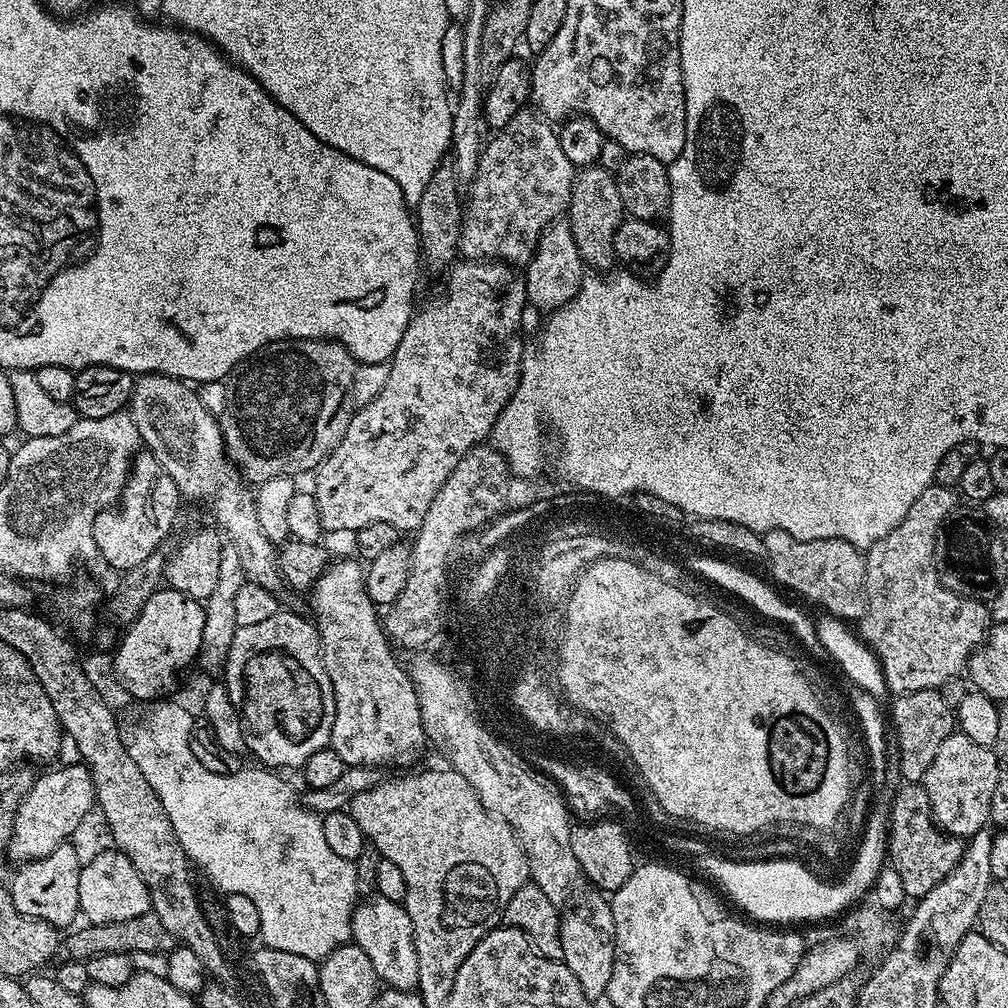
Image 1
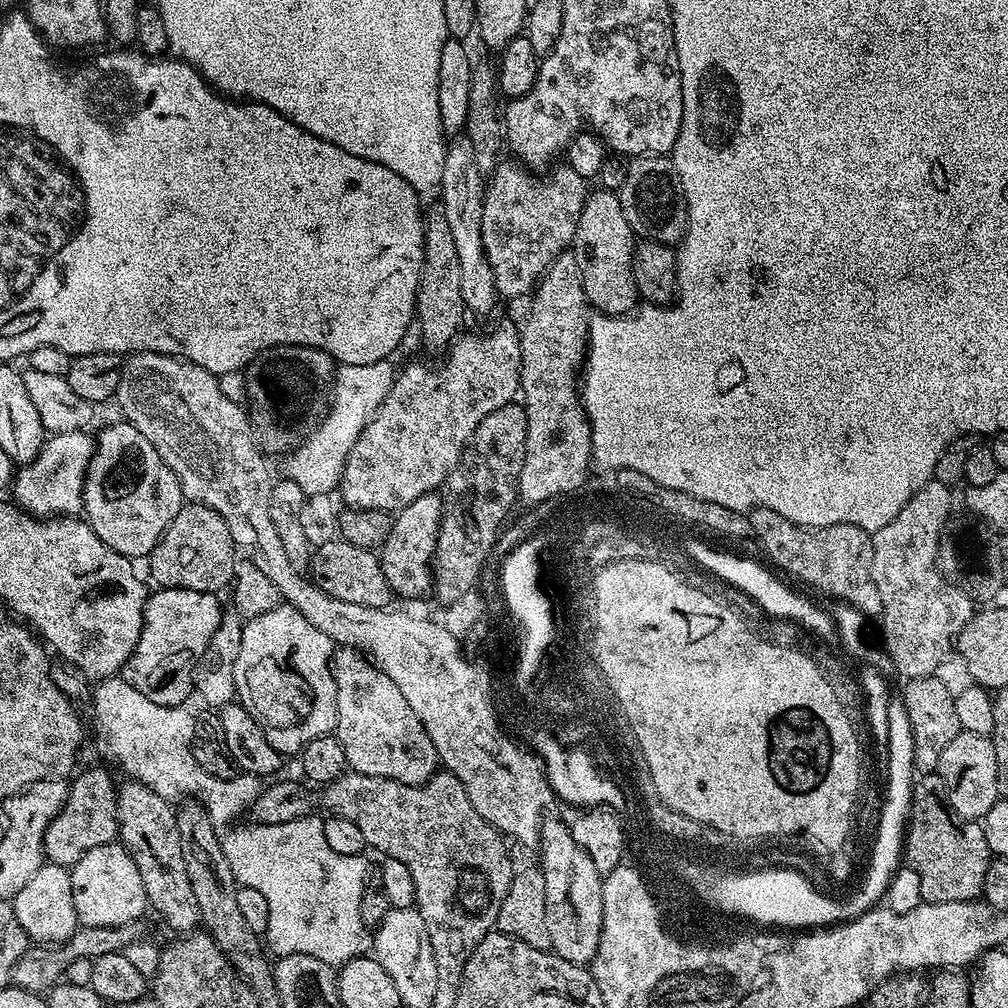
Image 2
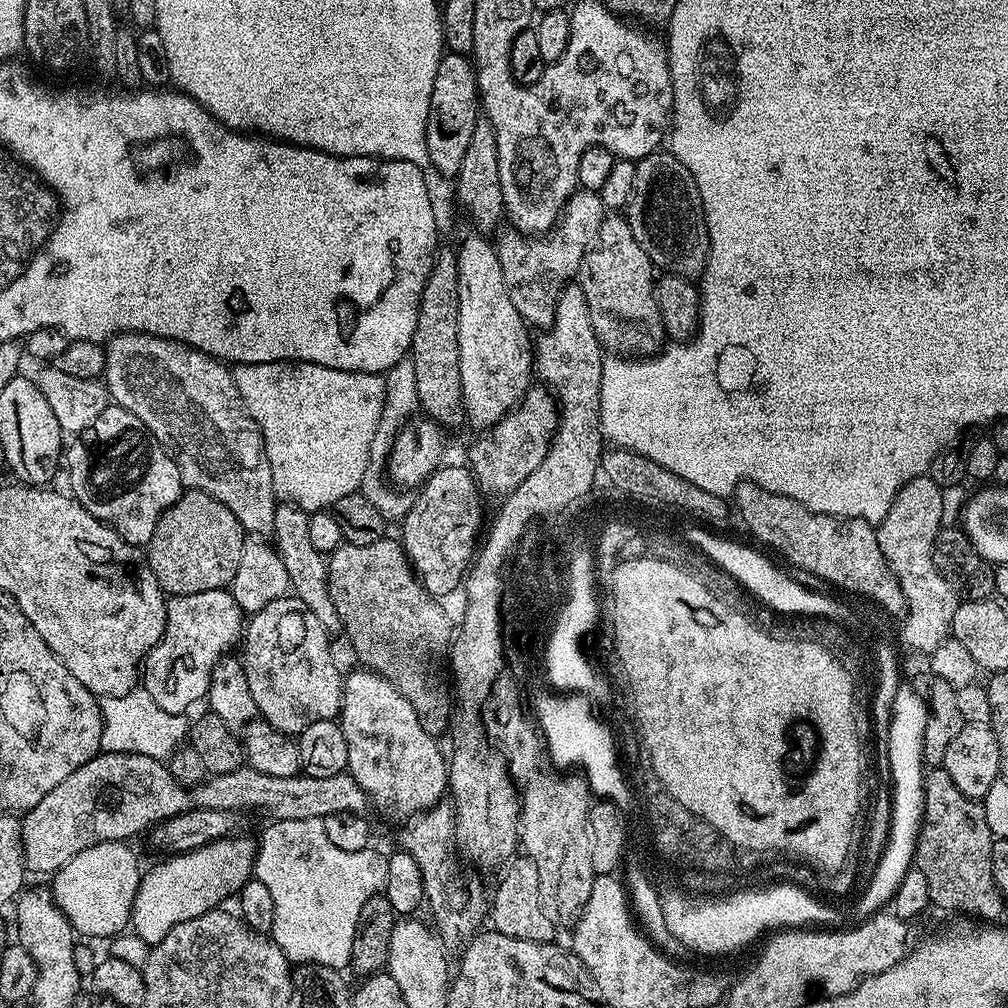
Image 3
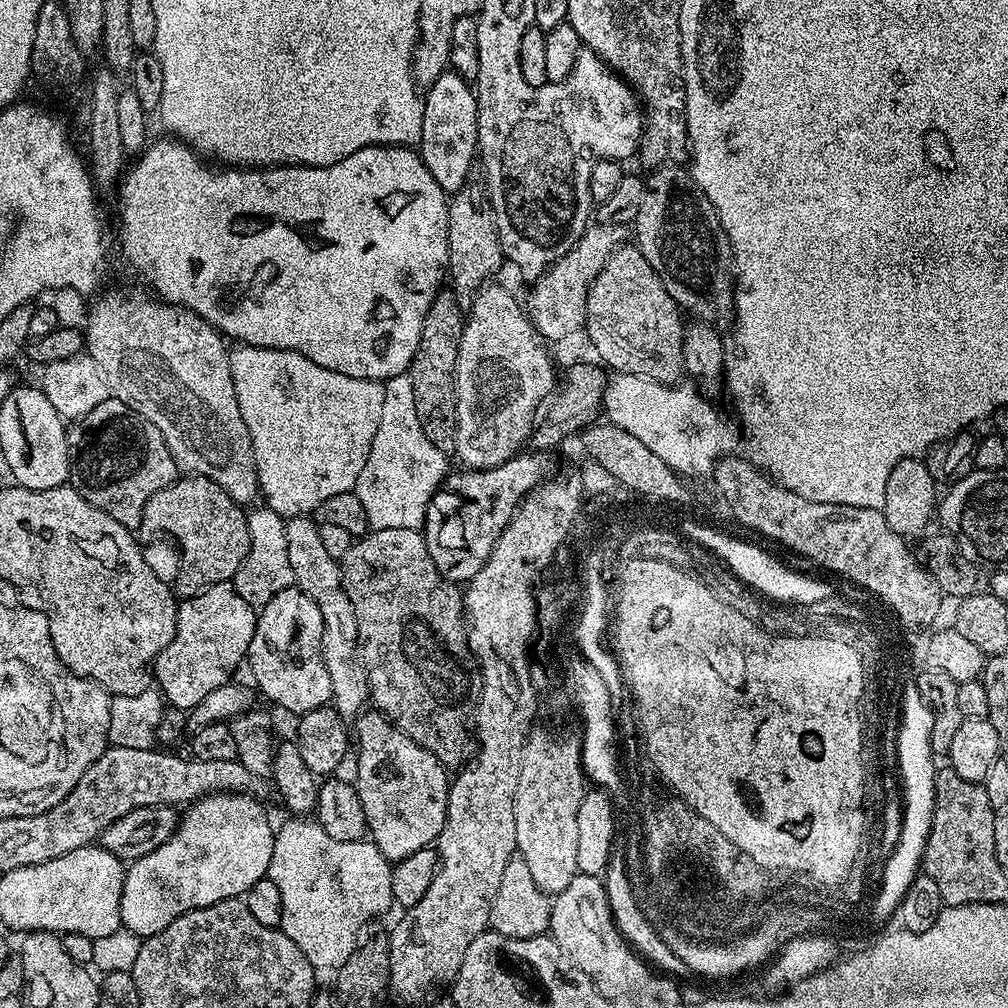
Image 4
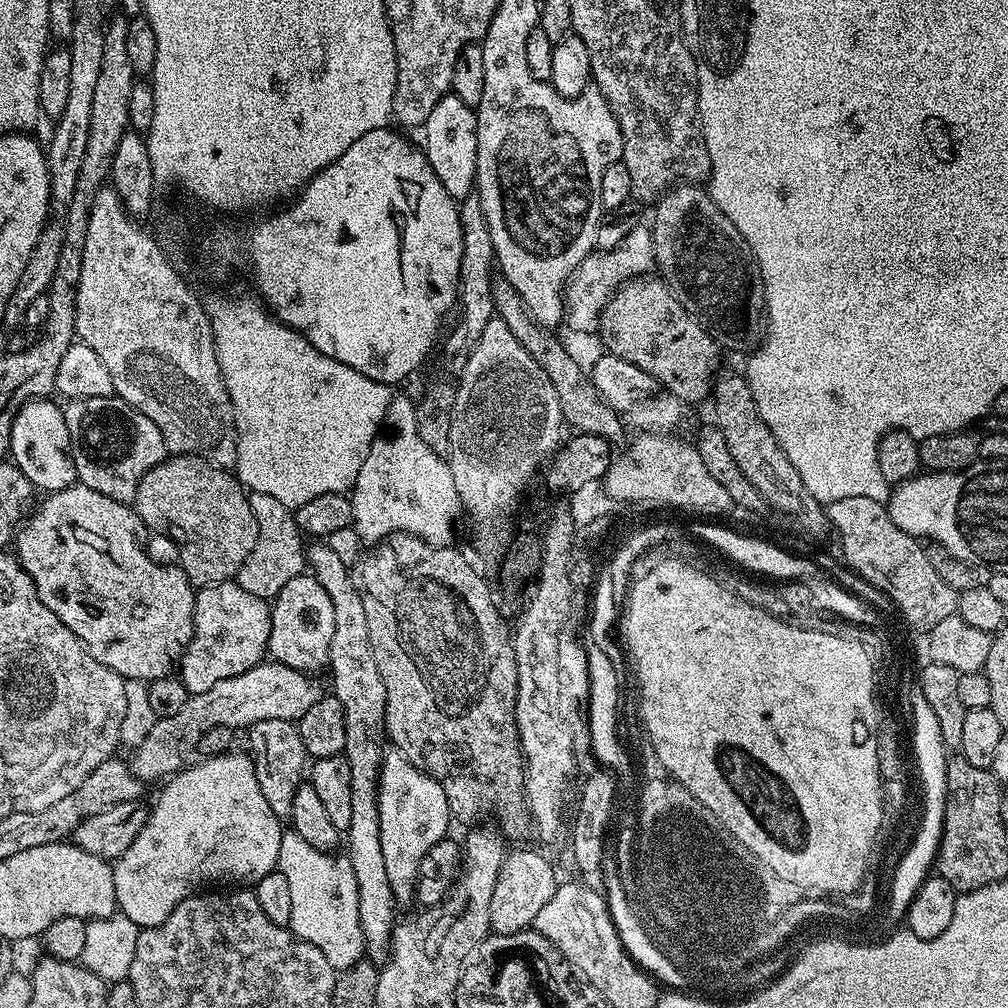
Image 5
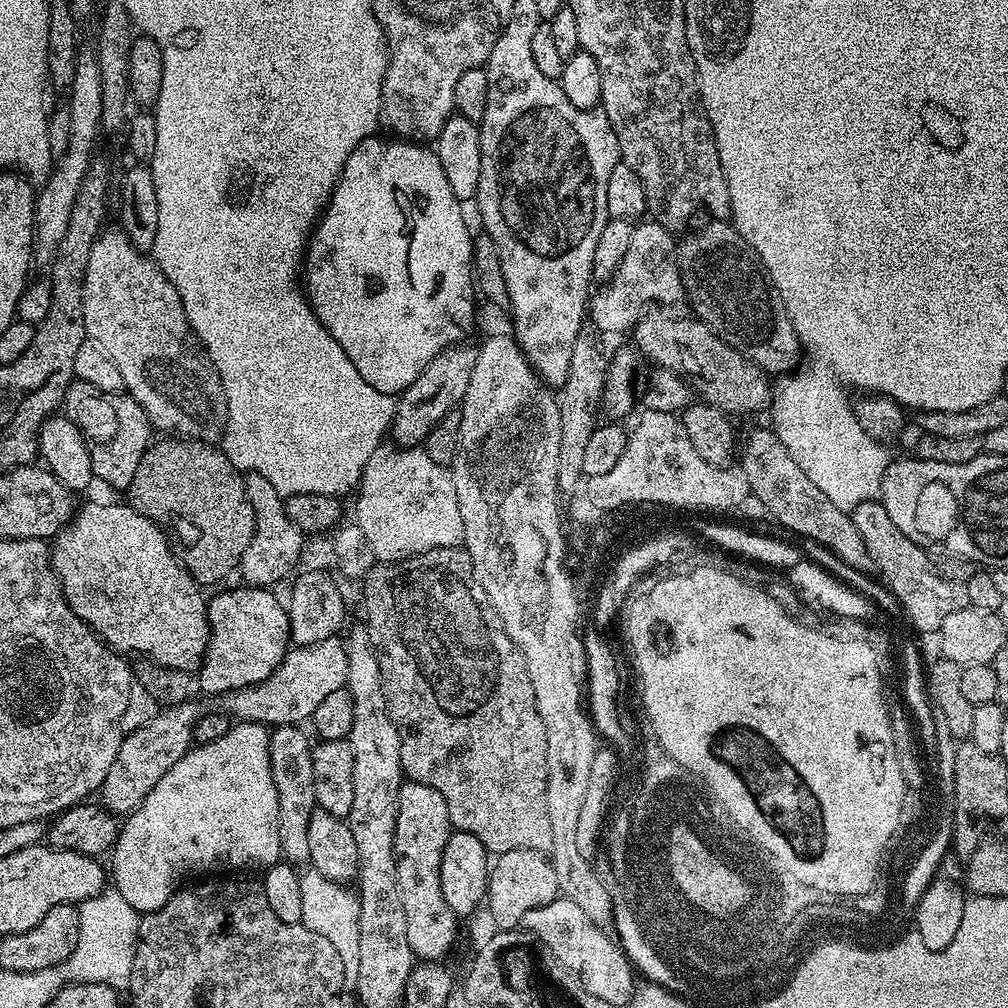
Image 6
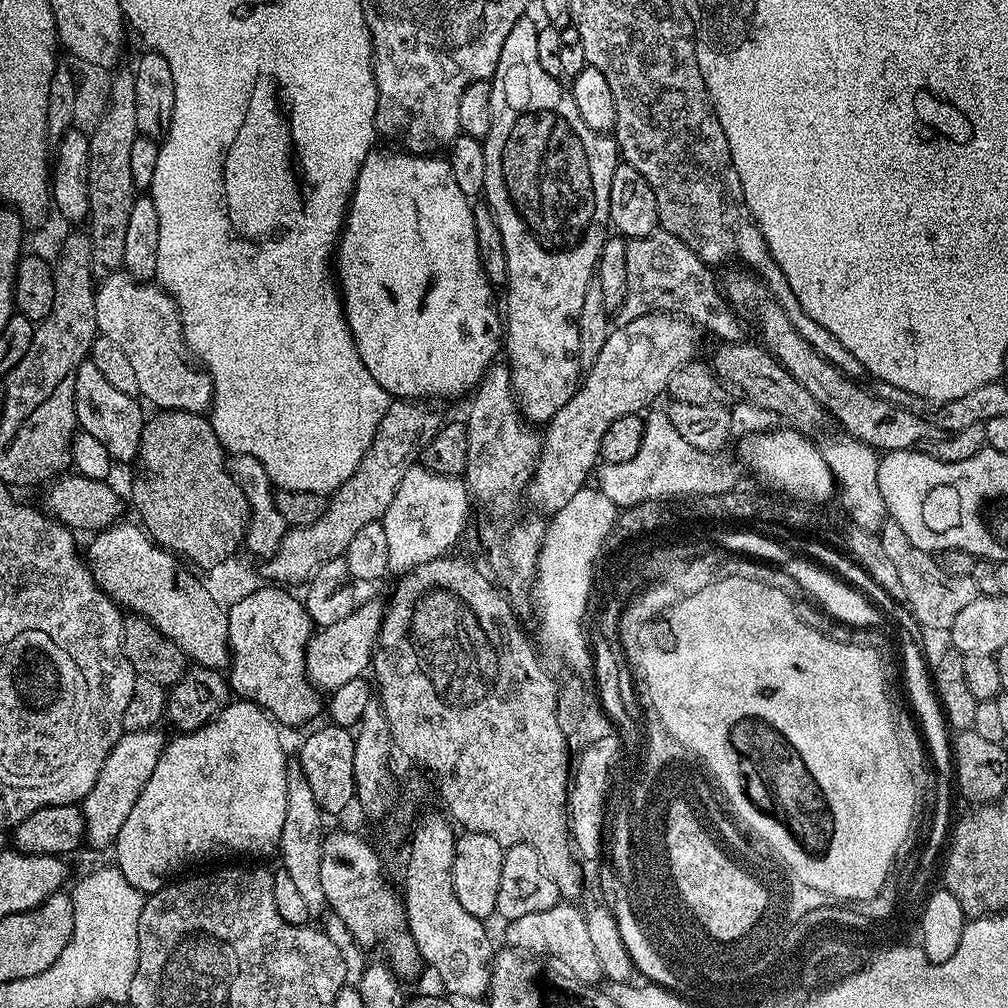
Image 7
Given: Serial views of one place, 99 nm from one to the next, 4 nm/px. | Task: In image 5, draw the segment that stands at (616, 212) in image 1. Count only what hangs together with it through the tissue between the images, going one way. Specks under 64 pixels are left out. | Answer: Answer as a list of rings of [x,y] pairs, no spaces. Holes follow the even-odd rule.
[[[651,275],[642,276],[635,280],[627,280],[617,288],[600,315],[598,337],[600,336],[601,342],[608,347],[605,349],[611,355],[622,358],[626,362],[634,362],[638,370],[646,370],[646,374],[653,376],[657,385],[667,395],[675,396],[685,405],[696,404],[699,400],[707,401],[712,390],[713,379],[718,372],[716,363],[720,360],[721,349],[712,339],[711,332],[703,324],[699,324],[686,311],[684,305],[672,295],[663,279],[652,279]]]

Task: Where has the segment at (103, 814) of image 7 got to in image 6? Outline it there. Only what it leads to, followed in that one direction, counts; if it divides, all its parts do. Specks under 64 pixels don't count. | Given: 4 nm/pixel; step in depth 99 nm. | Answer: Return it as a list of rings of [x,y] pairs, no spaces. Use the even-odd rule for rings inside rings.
[[[189,699],[172,707],[157,711],[156,717],[146,726],[127,733],[118,750],[118,758],[110,765],[110,774],[106,774],[104,787],[98,796],[103,807],[117,817],[124,818],[135,812],[137,806],[154,790],[154,786],[178,758],[182,758],[193,747],[192,731],[200,721],[202,709],[195,699]]]

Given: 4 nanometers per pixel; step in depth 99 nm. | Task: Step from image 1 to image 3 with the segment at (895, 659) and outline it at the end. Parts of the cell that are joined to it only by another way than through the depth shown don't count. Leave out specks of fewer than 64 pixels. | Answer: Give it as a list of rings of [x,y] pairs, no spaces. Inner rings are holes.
[[[925,474],[906,482],[898,490],[886,518],[876,528],[878,546],[884,561],[900,584],[904,595],[904,640],[916,652],[931,654],[944,640],[949,639],[952,619],[958,605],[956,591],[942,578],[934,566],[934,542],[944,520],[945,489]]]

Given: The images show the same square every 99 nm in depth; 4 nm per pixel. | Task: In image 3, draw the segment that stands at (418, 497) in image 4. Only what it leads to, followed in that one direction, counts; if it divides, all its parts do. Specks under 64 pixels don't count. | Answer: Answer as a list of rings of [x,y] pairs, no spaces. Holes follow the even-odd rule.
[[[410,358],[400,360],[387,372],[383,373],[383,378],[384,405],[382,406],[382,418],[378,422],[378,430],[374,430],[374,442],[370,442],[368,469],[364,475],[362,491],[366,498],[370,498],[370,502],[374,502],[374,506],[378,506],[378,510],[384,516],[385,521],[392,522],[392,520],[396,520],[396,522],[400,522],[408,513],[409,497],[403,491],[393,490],[387,483],[384,485],[380,481],[380,474],[382,478],[382,473],[386,468],[386,461],[392,452],[392,443],[396,440],[396,433],[413,419],[412,411],[416,412],[418,408],[415,392],[417,379],[414,376],[414,362]]]

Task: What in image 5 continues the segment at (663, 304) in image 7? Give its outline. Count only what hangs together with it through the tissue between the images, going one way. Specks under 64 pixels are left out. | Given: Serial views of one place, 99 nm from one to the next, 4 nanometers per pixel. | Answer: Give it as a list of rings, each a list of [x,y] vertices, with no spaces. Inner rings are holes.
[[[638,226],[618,242],[608,252],[594,250],[574,270],[568,279],[568,287],[564,289],[564,319],[567,327],[576,332],[595,333],[600,326],[600,315],[606,302],[627,280],[635,280],[647,276],[656,268],[654,254],[654,238],[651,227]]]

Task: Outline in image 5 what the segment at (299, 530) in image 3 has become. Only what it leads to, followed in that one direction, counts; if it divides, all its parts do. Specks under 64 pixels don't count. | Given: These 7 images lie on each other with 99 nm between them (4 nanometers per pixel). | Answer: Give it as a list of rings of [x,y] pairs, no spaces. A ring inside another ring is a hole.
[[[312,542],[307,545],[306,564],[316,580],[322,582],[322,590],[326,590],[327,597],[334,604],[334,638],[330,638],[327,667],[332,668],[331,695],[336,696],[338,702],[342,702],[346,718],[346,746],[342,754],[350,766],[351,799],[346,855],[358,882],[358,914],[364,935],[364,947],[373,961],[380,962],[387,957],[392,947],[392,929],[398,920],[398,905],[392,898],[390,878],[386,878],[386,865],[382,862],[378,814],[380,763],[384,761],[386,751],[386,686],[382,686],[382,674],[378,674],[378,666],[374,666],[370,634],[366,634],[366,610],[362,610],[362,598],[356,589],[349,565],[343,564],[326,542]]]

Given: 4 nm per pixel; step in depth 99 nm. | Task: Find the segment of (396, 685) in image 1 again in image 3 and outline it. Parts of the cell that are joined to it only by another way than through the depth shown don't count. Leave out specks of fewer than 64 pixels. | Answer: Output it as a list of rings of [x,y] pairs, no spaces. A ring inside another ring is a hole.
[[[359,670],[343,677],[338,723],[348,743],[348,775],[362,786],[369,801],[388,816],[407,818],[441,803],[448,792],[446,752],[436,745],[437,737],[422,726],[414,706],[391,680],[371,670]]]

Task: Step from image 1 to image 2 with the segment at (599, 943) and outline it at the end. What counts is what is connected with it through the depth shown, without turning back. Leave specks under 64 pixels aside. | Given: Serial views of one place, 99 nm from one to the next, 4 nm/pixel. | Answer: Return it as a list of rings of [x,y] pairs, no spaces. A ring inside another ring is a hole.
[[[547,819],[541,828],[539,847],[542,850],[540,869],[546,881],[546,927],[550,933],[551,949],[567,961],[587,965],[597,953],[601,940],[603,873],[574,840],[571,827],[566,822]]]

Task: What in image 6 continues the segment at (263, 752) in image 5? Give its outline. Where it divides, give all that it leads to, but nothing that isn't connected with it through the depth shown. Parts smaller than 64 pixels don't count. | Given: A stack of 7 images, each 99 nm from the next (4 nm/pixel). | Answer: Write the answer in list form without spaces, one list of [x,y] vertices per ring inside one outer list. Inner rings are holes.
[[[282,724],[270,732],[268,749],[272,755],[272,777],[278,790],[278,838],[280,855],[287,863],[300,866],[310,854],[310,818],[317,811],[314,794],[314,762],[308,744],[309,733],[295,724]]]

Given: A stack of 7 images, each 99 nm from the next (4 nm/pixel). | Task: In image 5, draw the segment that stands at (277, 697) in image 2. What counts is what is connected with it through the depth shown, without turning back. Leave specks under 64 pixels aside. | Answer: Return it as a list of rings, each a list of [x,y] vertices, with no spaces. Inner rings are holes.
[[[301,574],[298,578],[290,578],[286,586],[271,601],[272,621],[270,622],[270,638],[268,639],[267,655],[277,664],[285,664],[299,672],[316,674],[328,663],[328,647],[330,638],[334,638],[334,604],[322,590],[322,582],[316,580],[315,575]]]

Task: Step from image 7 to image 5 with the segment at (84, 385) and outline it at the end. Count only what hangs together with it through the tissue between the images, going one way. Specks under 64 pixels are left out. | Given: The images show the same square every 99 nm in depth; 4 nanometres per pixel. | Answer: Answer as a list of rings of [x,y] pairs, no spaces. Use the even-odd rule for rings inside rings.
[[[115,394],[73,400],[64,408],[64,417],[70,430],[77,481],[106,498],[114,498],[114,502],[131,505],[144,475],[166,458],[158,426]]]

